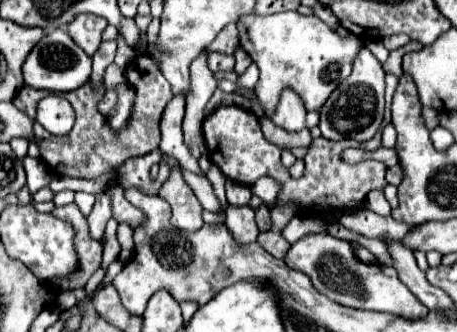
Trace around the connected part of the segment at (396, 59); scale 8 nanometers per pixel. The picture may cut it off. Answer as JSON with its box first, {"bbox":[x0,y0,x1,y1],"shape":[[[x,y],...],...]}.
{"bbox":[383,40,423,76],"shape":[[[411,40],[409,44],[405,44],[405,46],[401,46],[401,48],[393,50],[393,52],[389,52],[389,58],[387,58],[387,62],[383,64],[383,70],[385,70],[387,74],[401,76],[401,58],[403,58],[407,52],[411,52],[411,50],[421,50],[421,48],[423,48],[421,42]]]}

